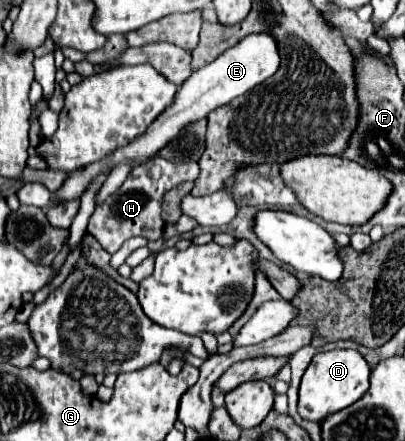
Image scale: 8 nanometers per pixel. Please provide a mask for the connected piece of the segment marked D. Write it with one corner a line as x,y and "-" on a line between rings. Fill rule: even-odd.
337,349
337,351
317,353
311,359
311,363
301,379
299,407
297,407
299,415
307,421
321,423
327,415
353,405
369,389
369,373
371,373
371,369
369,369
367,361
355,349

